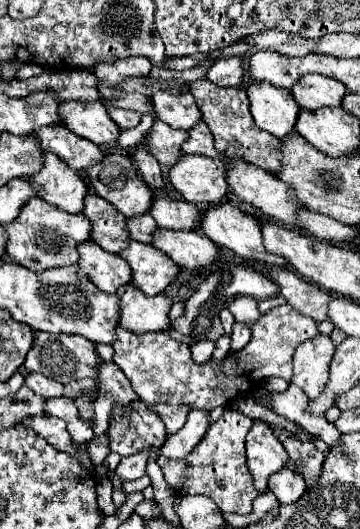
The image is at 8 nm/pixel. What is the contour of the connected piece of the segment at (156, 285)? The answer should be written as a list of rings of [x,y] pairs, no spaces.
[[[127,242],[127,248],[119,252],[131,266],[131,284],[143,290],[147,296],[157,296],[171,284],[179,272],[177,264],[169,260],[163,252],[141,242]]]

